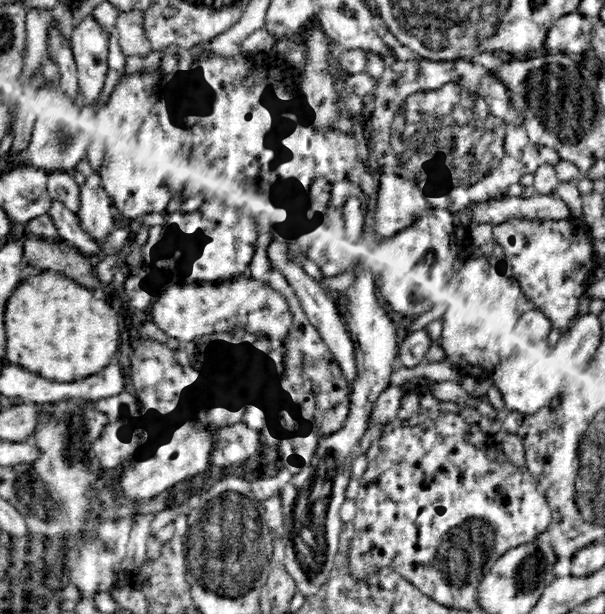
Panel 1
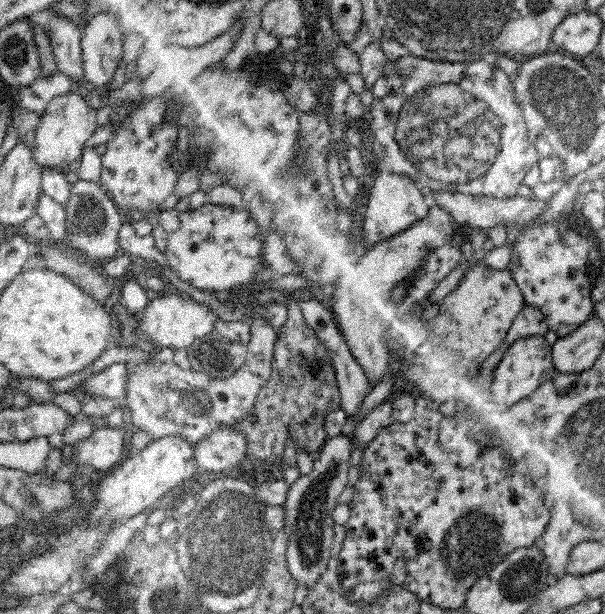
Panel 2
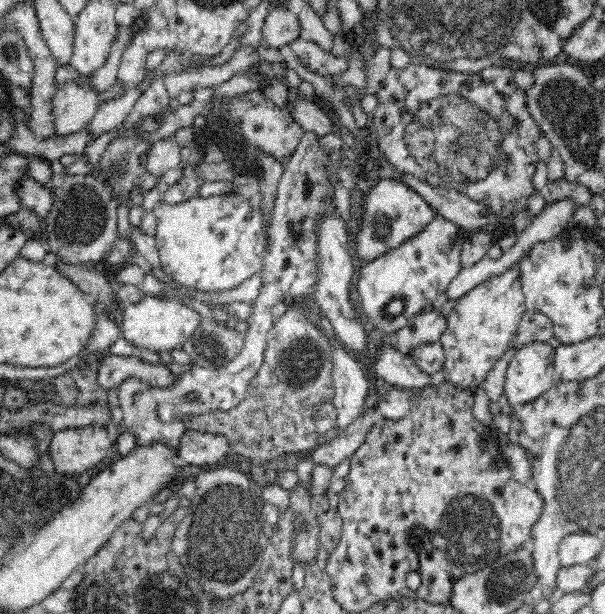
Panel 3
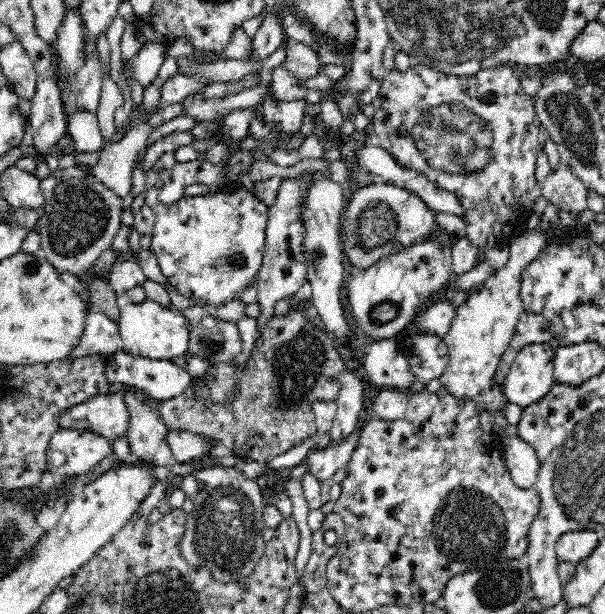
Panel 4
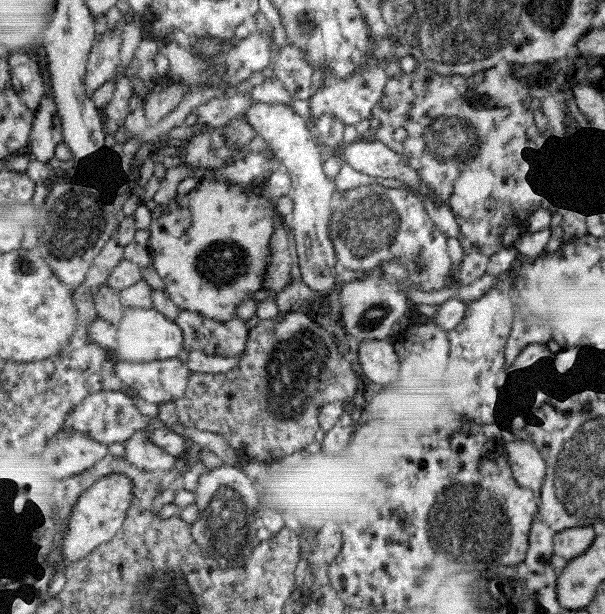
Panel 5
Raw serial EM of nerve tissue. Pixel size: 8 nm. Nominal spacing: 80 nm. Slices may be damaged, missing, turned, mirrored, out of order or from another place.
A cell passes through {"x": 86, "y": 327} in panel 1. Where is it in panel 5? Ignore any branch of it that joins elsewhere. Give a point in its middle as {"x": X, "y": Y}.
{"x": 11, "y": 307}

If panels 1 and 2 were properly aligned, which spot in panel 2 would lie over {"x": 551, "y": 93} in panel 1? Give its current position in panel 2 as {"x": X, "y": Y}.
{"x": 552, "y": 91}

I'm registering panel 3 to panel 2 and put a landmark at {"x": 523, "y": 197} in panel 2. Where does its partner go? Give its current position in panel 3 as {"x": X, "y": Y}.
{"x": 529, "y": 203}

